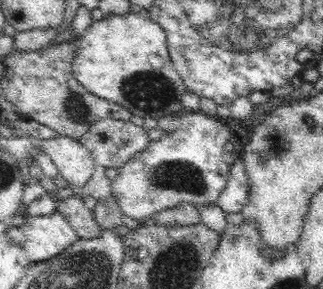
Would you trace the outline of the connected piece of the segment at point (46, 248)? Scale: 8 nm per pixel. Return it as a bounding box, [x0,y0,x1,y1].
[19,210,78,263]

